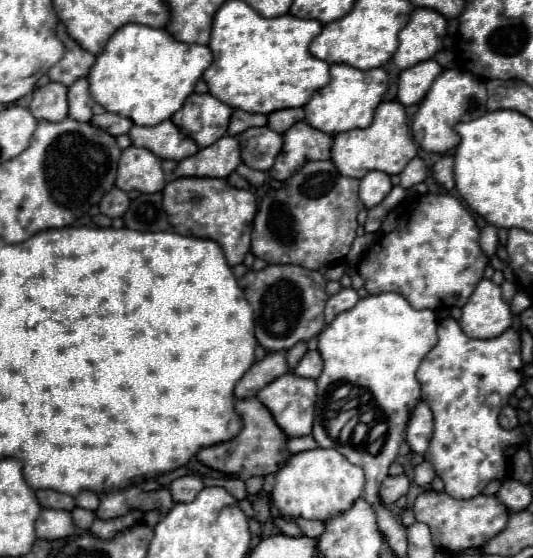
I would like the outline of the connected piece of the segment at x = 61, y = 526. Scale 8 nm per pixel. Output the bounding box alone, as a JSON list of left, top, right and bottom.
[35,508,75,540]

